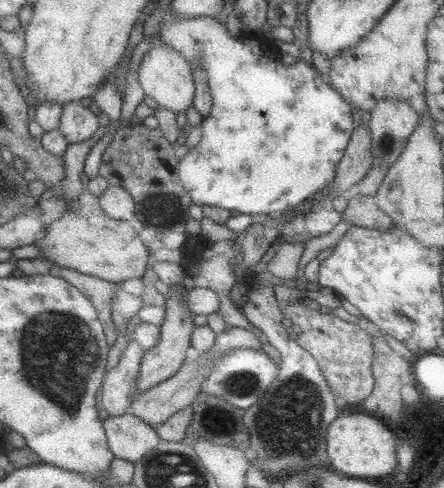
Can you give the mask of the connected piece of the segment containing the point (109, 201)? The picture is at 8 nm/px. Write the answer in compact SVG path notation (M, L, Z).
M109 184L99 196L102 211L109 217L120 221L133 221L137 212L131 193L124 187Z

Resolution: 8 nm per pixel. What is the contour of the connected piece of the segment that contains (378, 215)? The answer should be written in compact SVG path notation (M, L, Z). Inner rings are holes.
M375 196L352 197L342 213L342 219L351 225L372 228L372 230L392 230L395 226L390 216L378 209Z

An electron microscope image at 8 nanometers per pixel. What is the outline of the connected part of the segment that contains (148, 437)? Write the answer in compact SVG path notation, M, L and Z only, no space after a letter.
M126 412L108 417L102 422L110 451L115 458L135 463L145 453L156 448L161 441L157 430L150 423Z

